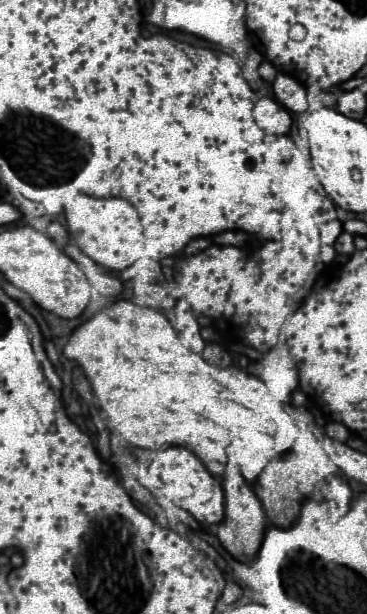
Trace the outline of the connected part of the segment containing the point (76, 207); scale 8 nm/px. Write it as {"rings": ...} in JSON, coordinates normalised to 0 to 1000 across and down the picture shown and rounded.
{"rings":[[[207,318],[180,331],[174,347],[180,347],[180,363],[185,363],[185,373],[191,373],[202,396],[256,428],[267,428],[300,441],[338,441],[360,428],[371,428],[376,422],[403,419],[398,415],[398,383],[392,383],[392,370],[381,366],[381,347],[343,324],[262,324],[245,318]]]}

